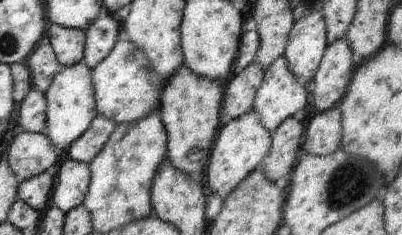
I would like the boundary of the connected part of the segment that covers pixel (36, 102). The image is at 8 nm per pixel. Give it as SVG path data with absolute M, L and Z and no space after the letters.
M33 88L20 104L18 122L27 131L47 133L47 109L46 93Z

